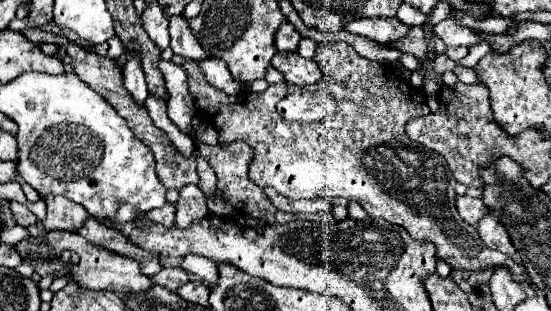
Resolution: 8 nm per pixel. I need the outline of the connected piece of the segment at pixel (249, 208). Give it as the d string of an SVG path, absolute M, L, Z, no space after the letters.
M198 142L196 144L196 154L202 156L204 160L208 160L208 164L216 170L218 190L224 194L226 200L230 200L236 208L246 206L246 214L252 216L252 218L270 218L268 224L276 222L278 210L272 206L266 192L248 178L248 166L250 166L250 158L252 158L252 150L250 150L248 144L234 142L234 144L228 144L228 146L206 146L206 144Z

